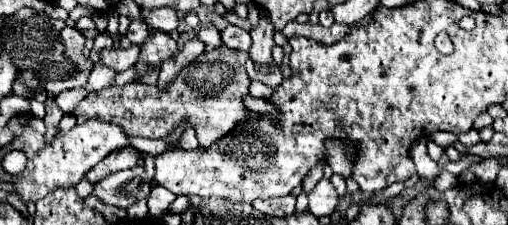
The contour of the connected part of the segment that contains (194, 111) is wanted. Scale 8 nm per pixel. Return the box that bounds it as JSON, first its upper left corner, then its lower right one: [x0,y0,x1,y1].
[73,46,253,148]

